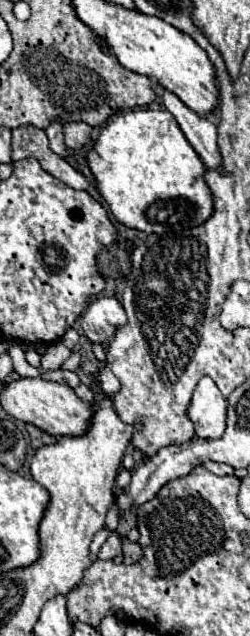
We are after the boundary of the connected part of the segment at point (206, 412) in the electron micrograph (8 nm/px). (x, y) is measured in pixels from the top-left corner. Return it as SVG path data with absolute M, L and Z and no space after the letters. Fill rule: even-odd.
M203 376L193 390L193 398L187 410L187 416L195 426L195 436L221 438L225 430L225 410L227 402L217 384L211 378Z

